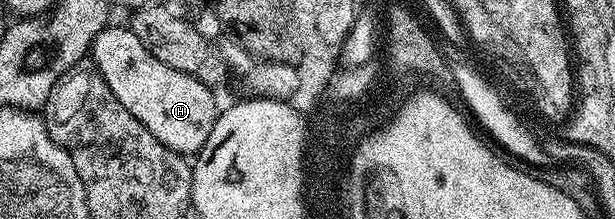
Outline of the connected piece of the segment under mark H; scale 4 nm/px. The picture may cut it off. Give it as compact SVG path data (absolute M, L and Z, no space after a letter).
M127 26L104 27L102 33L98 33L98 37L94 37L92 42L90 63L99 71L106 85L110 85L116 100L126 109L130 109L130 113L138 117L138 121L142 121L142 125L146 125L146 129L150 129L150 133L154 133L154 137L162 141L162 145L166 145L171 151L180 152L185 157L195 156L206 145L206 137L210 137L218 114L216 99L212 96L213 90L196 79L195 75L179 72L178 69L158 61Z

